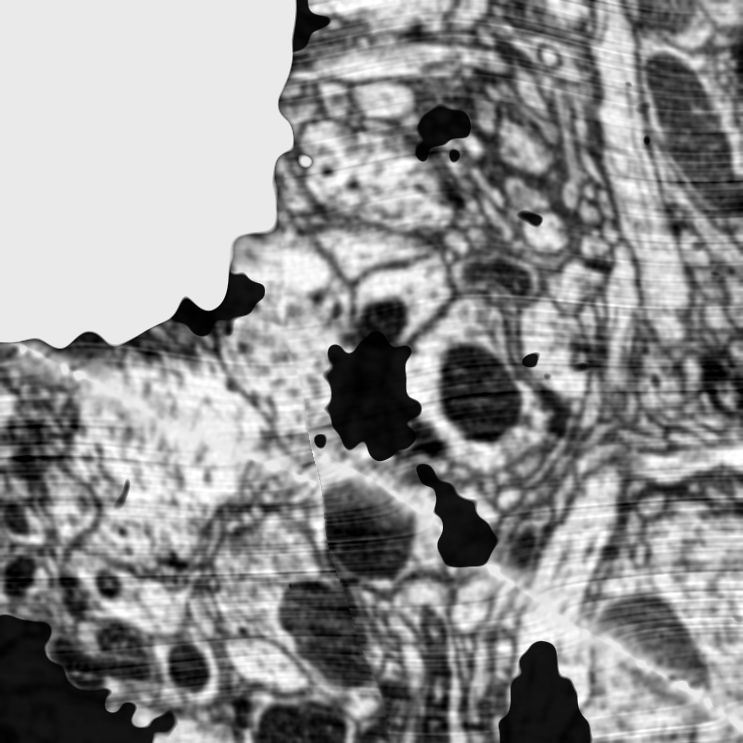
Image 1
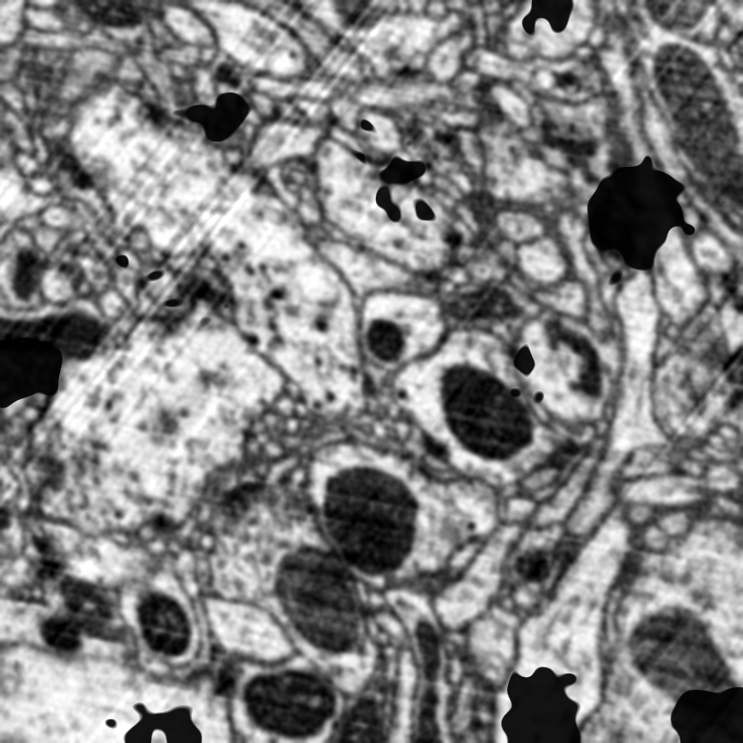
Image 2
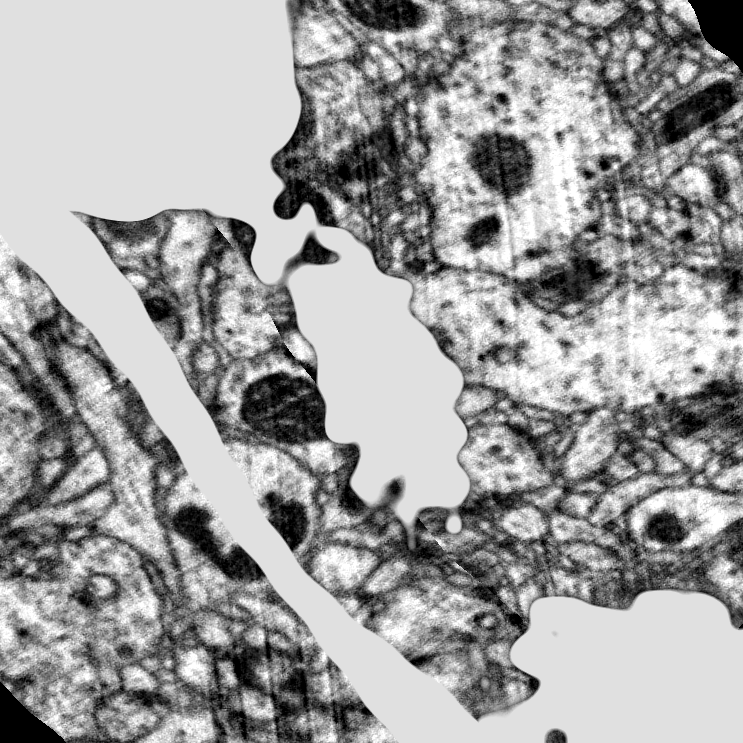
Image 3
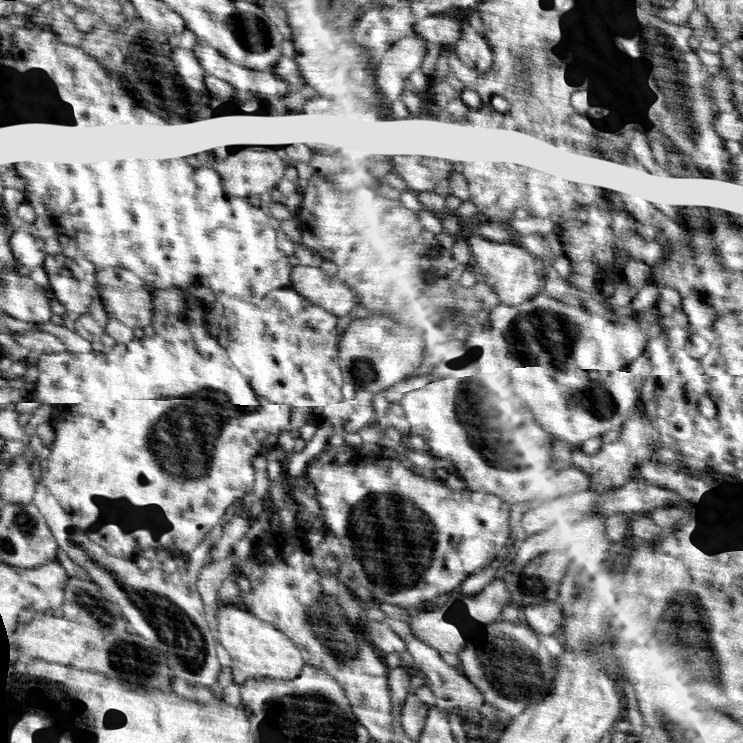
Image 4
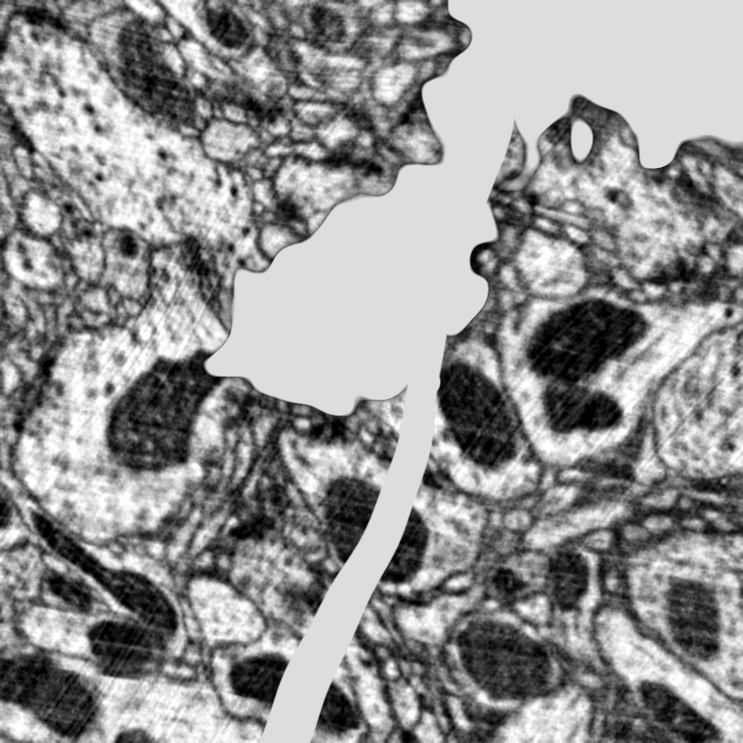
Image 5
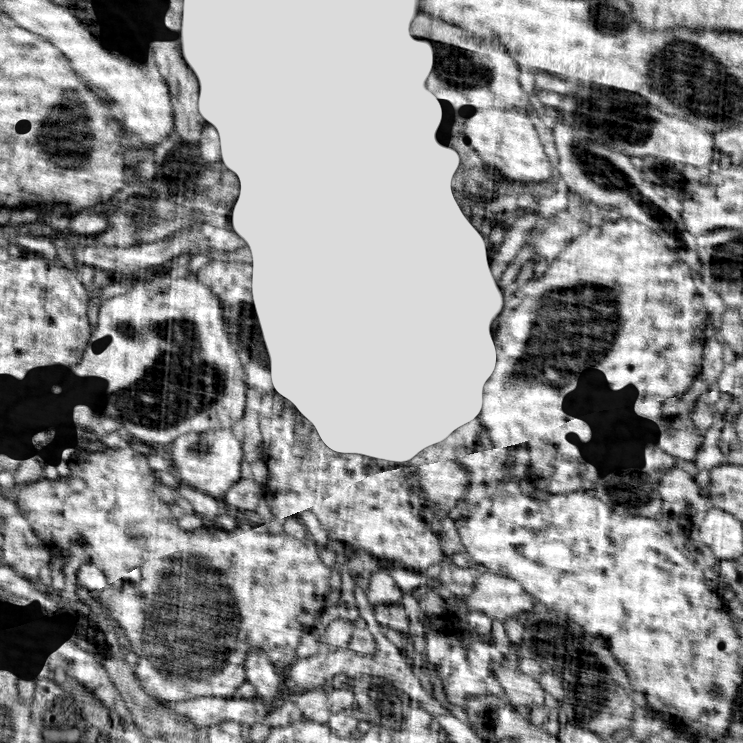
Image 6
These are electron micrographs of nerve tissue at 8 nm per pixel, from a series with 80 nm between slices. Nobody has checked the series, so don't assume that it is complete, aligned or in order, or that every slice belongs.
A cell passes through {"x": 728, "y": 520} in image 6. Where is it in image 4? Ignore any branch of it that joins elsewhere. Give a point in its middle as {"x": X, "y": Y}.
{"x": 29, "y": 250}

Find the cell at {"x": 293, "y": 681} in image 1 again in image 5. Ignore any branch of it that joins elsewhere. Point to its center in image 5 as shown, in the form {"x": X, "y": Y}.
{"x": 224, "y": 617}

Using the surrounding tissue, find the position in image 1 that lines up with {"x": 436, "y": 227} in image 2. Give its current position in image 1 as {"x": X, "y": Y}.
{"x": 441, "y": 191}

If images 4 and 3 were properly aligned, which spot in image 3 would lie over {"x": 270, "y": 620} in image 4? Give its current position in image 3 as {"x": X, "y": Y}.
{"x": 322, "y": 70}

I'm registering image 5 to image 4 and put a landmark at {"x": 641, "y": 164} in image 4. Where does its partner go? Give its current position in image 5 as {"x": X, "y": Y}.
{"x": 698, "y": 189}

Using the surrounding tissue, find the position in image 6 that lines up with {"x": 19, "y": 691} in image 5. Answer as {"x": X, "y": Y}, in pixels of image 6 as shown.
{"x": 734, "y": 86}

